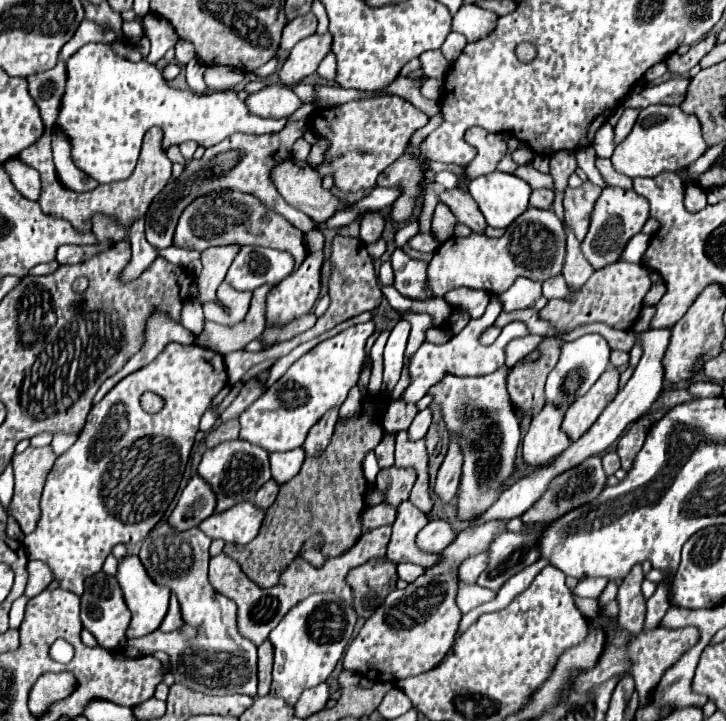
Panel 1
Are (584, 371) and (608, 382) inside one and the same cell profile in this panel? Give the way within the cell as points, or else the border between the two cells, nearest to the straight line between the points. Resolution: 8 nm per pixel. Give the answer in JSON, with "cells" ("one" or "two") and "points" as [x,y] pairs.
{"cells":"two","points":[[565,411],[573,403],[576,403],[576,400],[584,397],[586,392],[596,383],[596,380],[610,367]]}

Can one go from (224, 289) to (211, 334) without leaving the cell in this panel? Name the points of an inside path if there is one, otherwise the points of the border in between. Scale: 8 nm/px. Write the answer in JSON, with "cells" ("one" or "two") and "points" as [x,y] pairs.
{"cells":"two","points":[[205,320],[221,324],[225,327],[239,324],[248,313],[253,292]]}

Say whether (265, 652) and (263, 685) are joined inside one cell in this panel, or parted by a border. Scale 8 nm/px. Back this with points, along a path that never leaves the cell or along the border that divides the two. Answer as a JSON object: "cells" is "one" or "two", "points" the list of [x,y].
{"cells":"one","points":[[266,669]]}

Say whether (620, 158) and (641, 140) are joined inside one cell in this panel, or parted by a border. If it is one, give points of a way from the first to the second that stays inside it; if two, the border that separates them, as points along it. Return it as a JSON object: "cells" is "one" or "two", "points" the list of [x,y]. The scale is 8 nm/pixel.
{"cells":"one","points":[[631,149]]}

